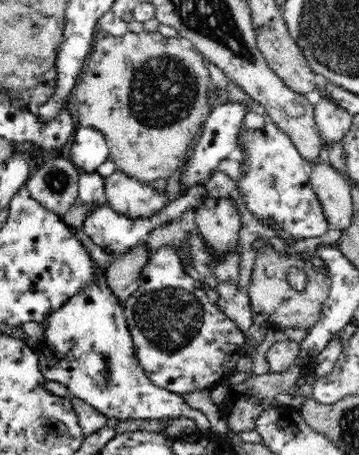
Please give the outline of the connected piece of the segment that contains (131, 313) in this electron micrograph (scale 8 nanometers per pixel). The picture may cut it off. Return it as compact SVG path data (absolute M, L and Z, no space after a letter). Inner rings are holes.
M162 247L158 248L158 250L150 256L139 276L139 287L137 288L137 291L132 293L132 296L129 296L128 300L123 304L124 315L127 320L129 333L133 338L136 357L140 360L140 364L145 370L145 374L148 375L148 378L152 381L153 385L179 395L188 394L188 392L200 392L200 390L211 391L213 387L225 380L227 375L236 372L238 360L247 354L244 350L245 334L231 318L228 318L215 303L210 301L210 298L206 295L206 290L202 285L203 283L199 279L196 280L188 275L181 262L181 258L172 247Z

